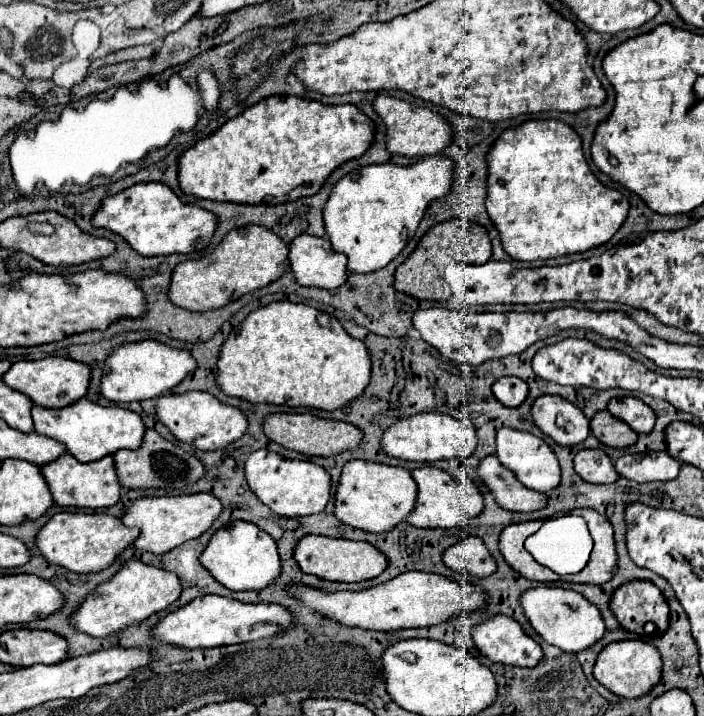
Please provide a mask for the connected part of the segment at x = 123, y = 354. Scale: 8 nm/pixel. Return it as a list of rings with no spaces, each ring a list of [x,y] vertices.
[[[144,340],[118,346],[106,360],[102,376],[102,394],[112,402],[134,402],[158,398],[166,390],[178,386],[190,372],[196,370],[196,360],[190,352],[170,348],[156,340]]]

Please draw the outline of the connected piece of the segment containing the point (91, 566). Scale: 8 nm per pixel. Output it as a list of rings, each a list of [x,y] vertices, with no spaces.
[[[60,512],[40,530],[36,544],[42,556],[50,564],[64,566],[72,572],[100,572],[108,568],[128,546],[138,538],[140,528],[128,528],[118,516],[110,514],[82,514],[82,512]]]

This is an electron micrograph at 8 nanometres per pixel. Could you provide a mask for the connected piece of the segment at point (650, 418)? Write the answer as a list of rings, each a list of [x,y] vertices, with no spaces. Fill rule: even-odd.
[[[614,398],[608,404],[608,410],[624,420],[628,426],[632,426],[638,434],[650,434],[656,424],[656,414],[650,406],[646,406],[638,398]]]

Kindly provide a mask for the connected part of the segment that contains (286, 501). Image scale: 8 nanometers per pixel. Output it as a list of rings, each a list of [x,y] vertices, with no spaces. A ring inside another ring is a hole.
[[[272,450],[252,452],[246,460],[246,480],[252,492],[278,516],[310,516],[324,510],[330,500],[330,476],[314,462],[282,458]]]

